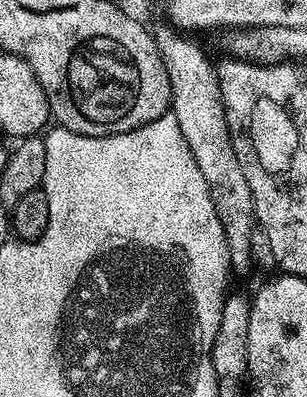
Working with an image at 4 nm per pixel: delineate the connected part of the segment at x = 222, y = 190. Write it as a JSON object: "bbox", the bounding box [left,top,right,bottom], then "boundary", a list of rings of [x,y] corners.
{"bbox":[154,28,257,276],"boundary":[[[172,28],[168,30],[156,30],[154,37],[159,54],[163,58],[163,66],[166,68],[167,78],[170,80],[172,105],[171,113],[178,120],[179,131],[186,140],[187,147],[194,156],[198,170],[210,191],[210,200],[214,203],[214,210],[218,215],[218,222],[222,225],[223,235],[226,236],[227,251],[230,254],[232,274],[246,276],[255,269],[253,260],[253,244],[251,237],[257,229],[256,209],[254,208],[253,193],[250,192],[249,180],[242,170],[240,155],[236,151],[229,132],[229,124],[225,116],[224,104],[221,101],[221,86],[217,78],[217,72],[213,62],[211,63],[203,50],[194,42],[186,39],[183,33]]]}

